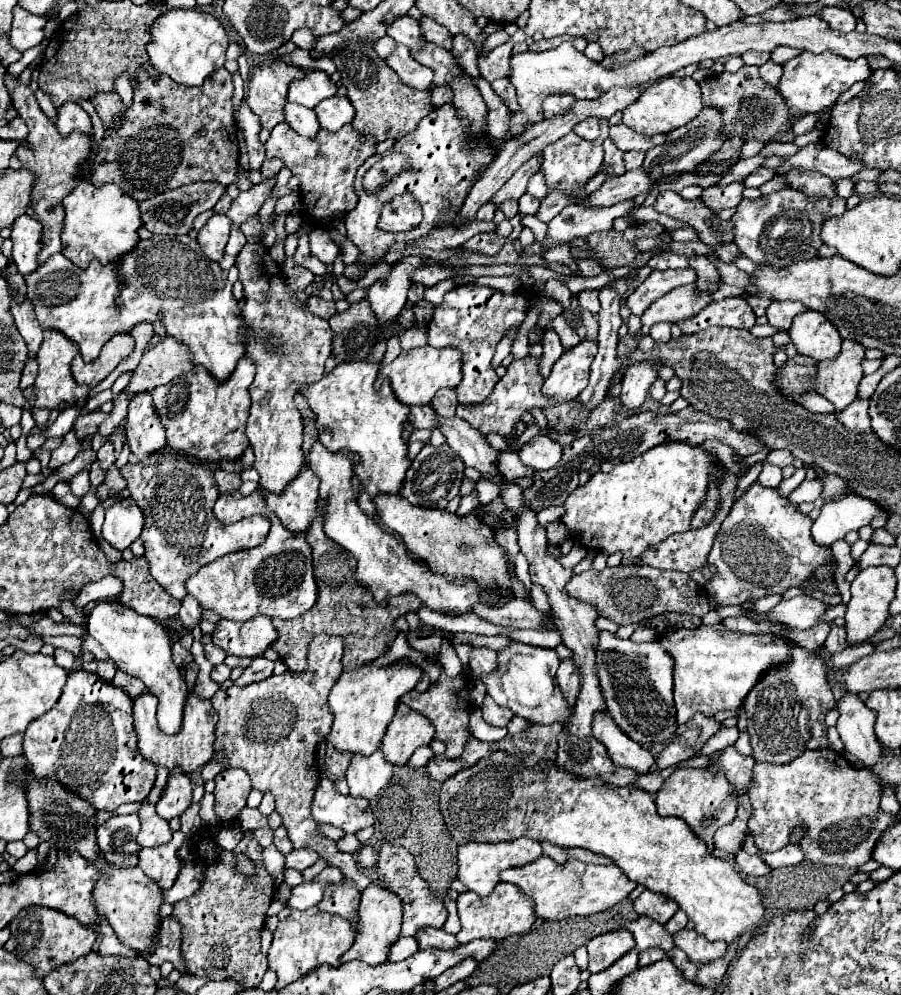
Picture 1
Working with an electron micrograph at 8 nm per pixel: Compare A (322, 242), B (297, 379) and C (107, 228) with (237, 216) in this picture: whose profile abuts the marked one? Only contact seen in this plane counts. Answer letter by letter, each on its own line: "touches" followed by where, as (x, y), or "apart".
A: apart
B: touches (248, 218)
C: apart

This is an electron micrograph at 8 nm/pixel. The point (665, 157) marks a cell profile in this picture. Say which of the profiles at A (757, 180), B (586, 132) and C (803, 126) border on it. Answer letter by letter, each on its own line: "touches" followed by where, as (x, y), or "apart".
A: apart
B: apart
C: apart

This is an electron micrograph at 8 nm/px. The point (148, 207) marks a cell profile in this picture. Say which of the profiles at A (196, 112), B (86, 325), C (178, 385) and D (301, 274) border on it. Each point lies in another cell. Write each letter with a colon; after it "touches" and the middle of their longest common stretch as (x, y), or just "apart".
A: touches (185, 185)
B: touches (170, 234)
C: apart
D: apart

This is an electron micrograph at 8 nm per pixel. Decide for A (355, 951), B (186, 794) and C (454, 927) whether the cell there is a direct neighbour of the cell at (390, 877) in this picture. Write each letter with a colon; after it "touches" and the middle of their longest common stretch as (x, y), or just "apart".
A: touches (400, 901)
B: apart
C: touches (447, 912)

